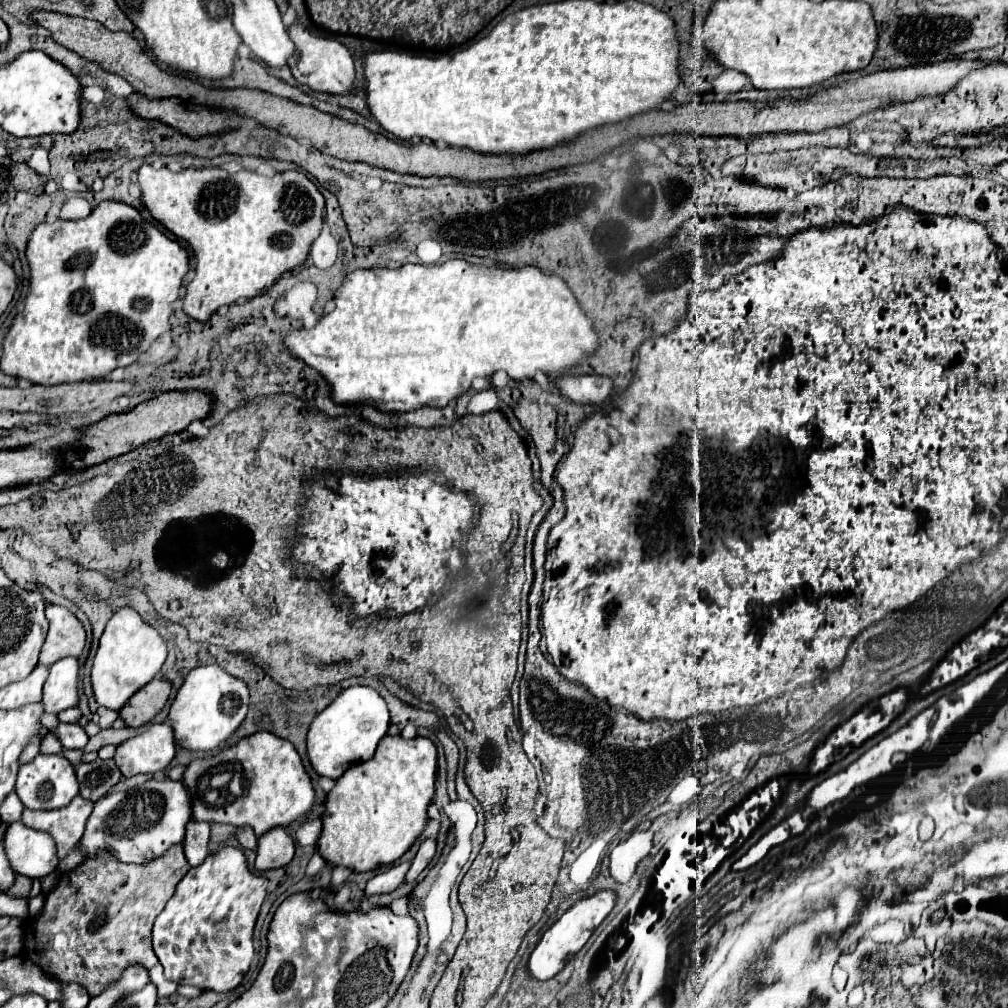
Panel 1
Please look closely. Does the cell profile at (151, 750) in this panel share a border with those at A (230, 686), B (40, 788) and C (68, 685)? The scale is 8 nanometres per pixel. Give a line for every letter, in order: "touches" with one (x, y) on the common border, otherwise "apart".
A: touches (173, 733)
B: apart
C: apart

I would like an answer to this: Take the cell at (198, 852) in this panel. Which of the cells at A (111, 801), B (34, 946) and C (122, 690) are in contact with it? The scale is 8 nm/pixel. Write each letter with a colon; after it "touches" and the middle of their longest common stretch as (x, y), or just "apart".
A: touches (185, 831)
B: touches (185, 856)
C: apart

